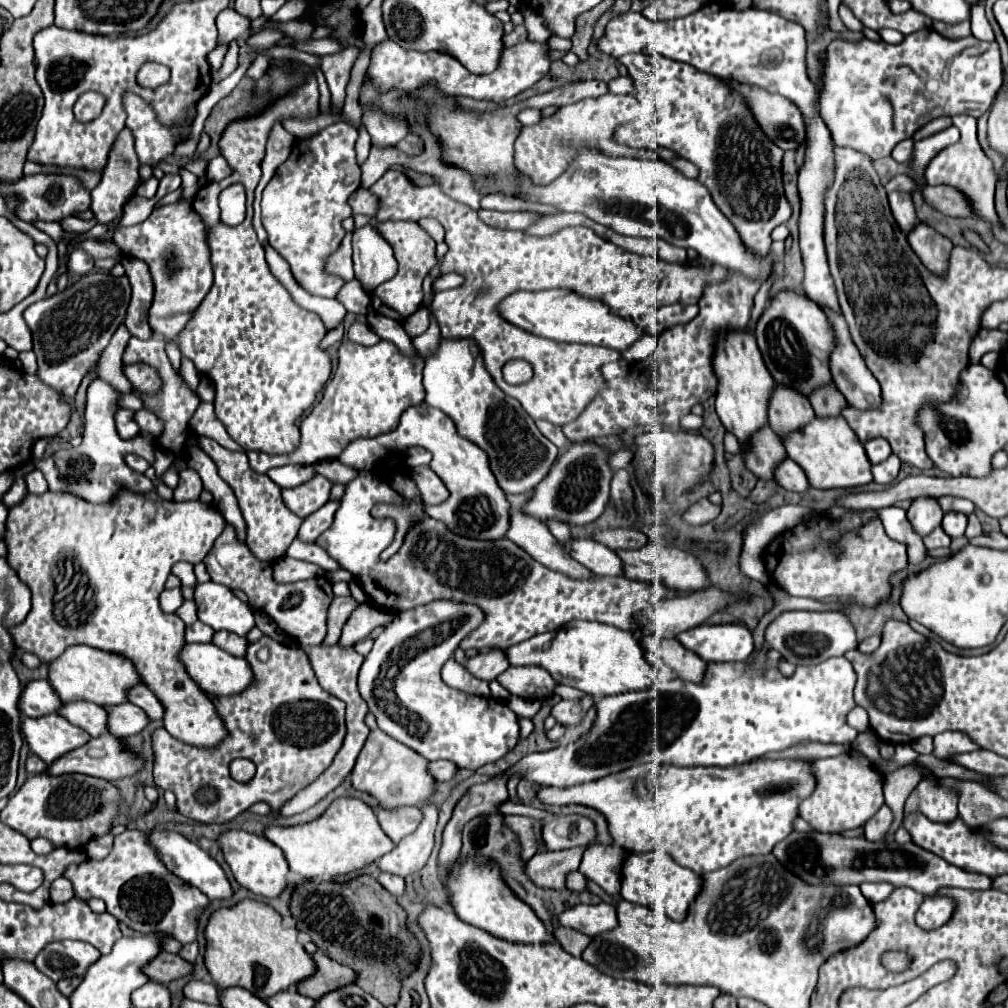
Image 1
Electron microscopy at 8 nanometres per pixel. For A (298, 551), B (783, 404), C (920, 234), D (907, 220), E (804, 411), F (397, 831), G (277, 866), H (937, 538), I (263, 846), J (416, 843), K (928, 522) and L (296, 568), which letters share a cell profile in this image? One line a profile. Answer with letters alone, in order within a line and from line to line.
A
B E
C
D
F
G I
H
J
K
L

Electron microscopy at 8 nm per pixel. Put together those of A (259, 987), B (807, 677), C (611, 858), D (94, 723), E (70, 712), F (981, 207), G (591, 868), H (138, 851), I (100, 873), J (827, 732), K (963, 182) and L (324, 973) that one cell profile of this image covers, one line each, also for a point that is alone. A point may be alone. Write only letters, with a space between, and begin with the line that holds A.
A
B J
C G
D E
F K
H I
L

